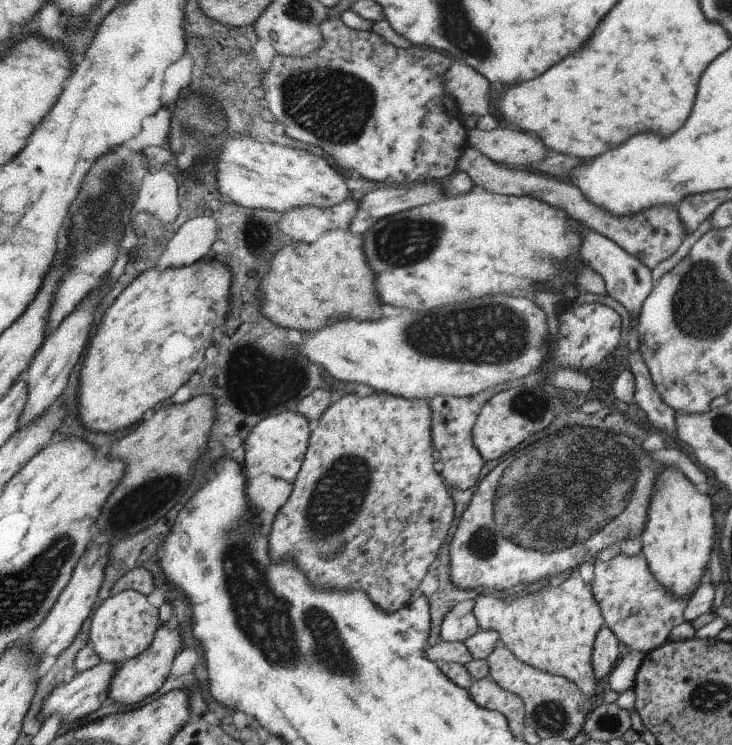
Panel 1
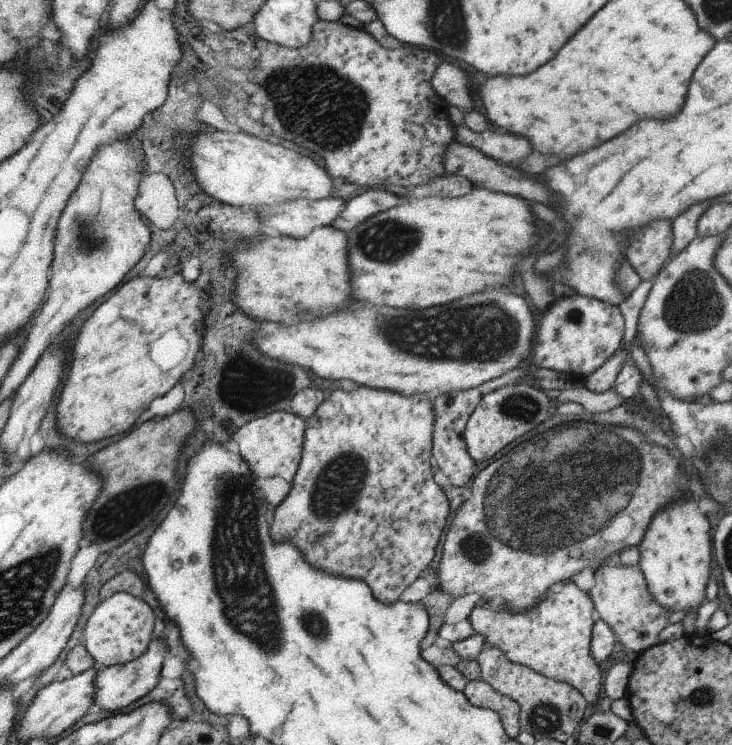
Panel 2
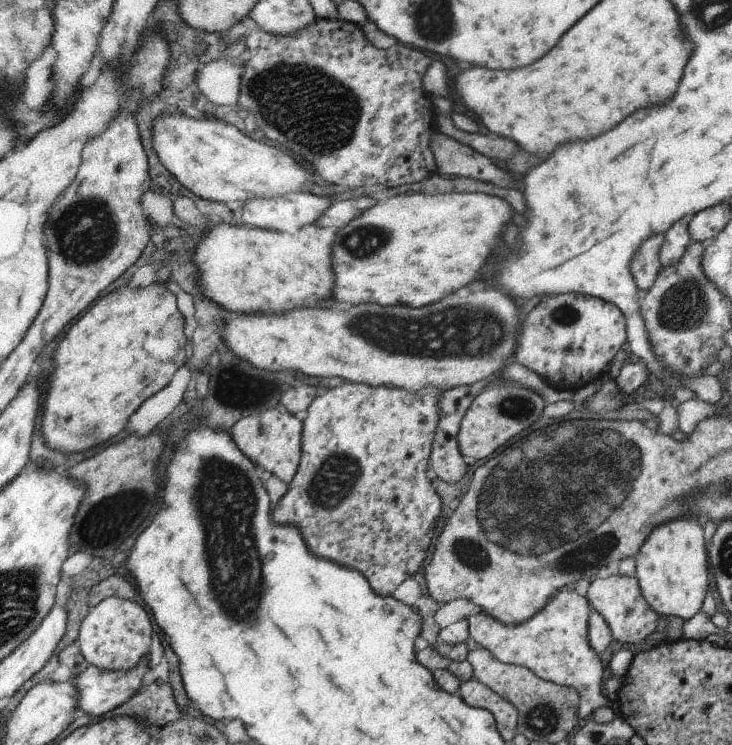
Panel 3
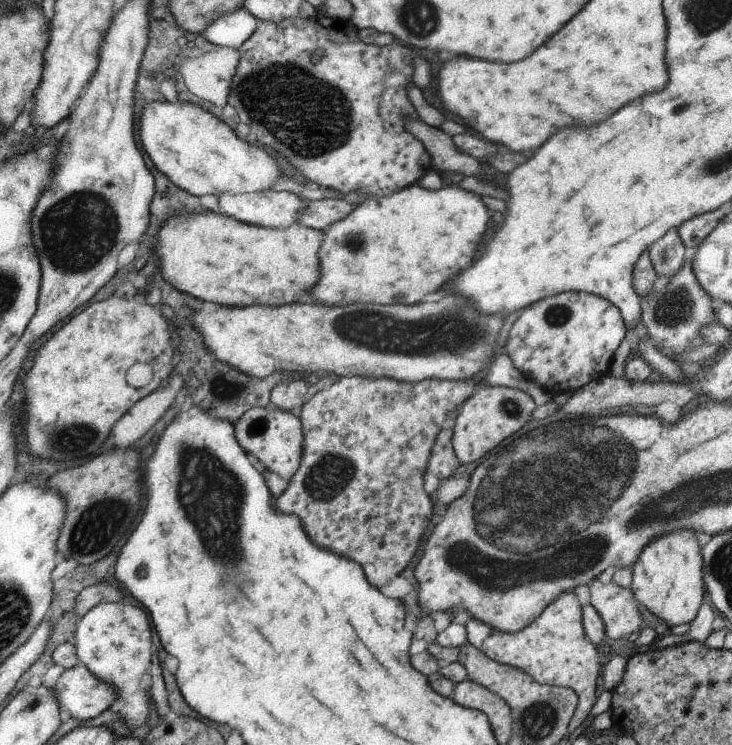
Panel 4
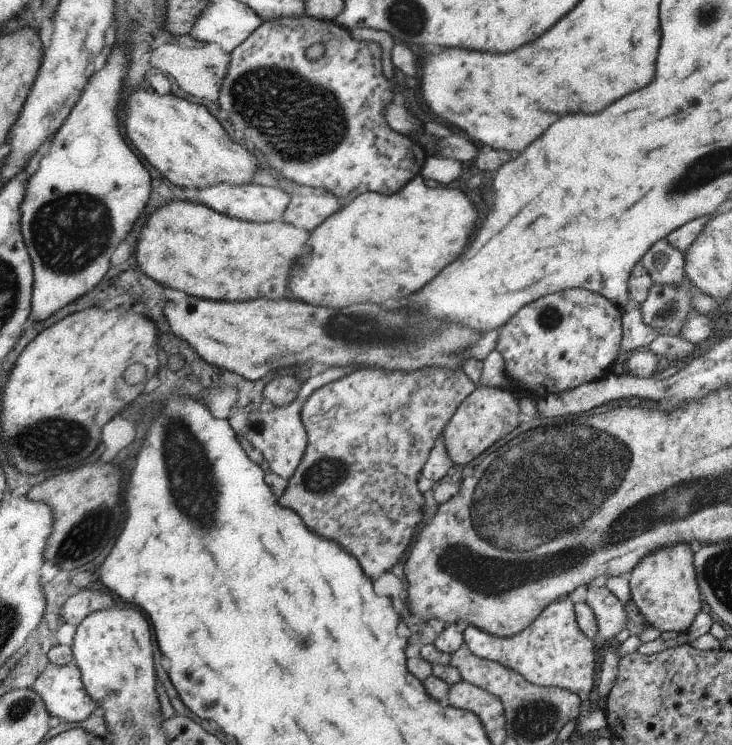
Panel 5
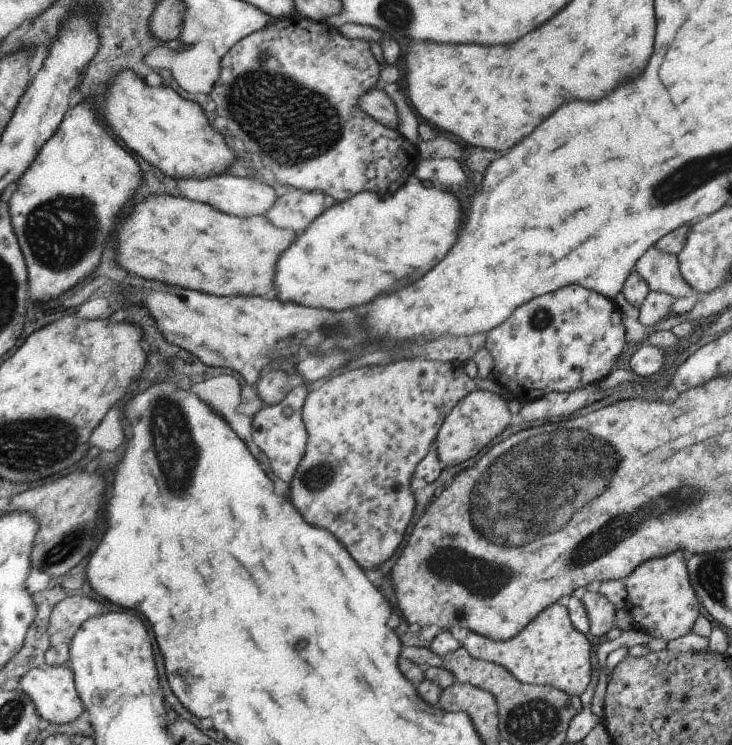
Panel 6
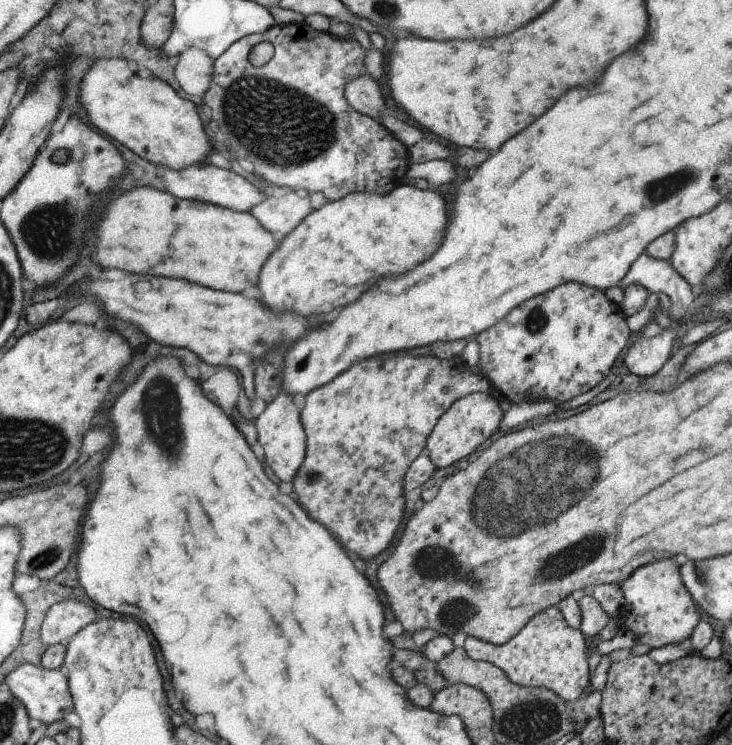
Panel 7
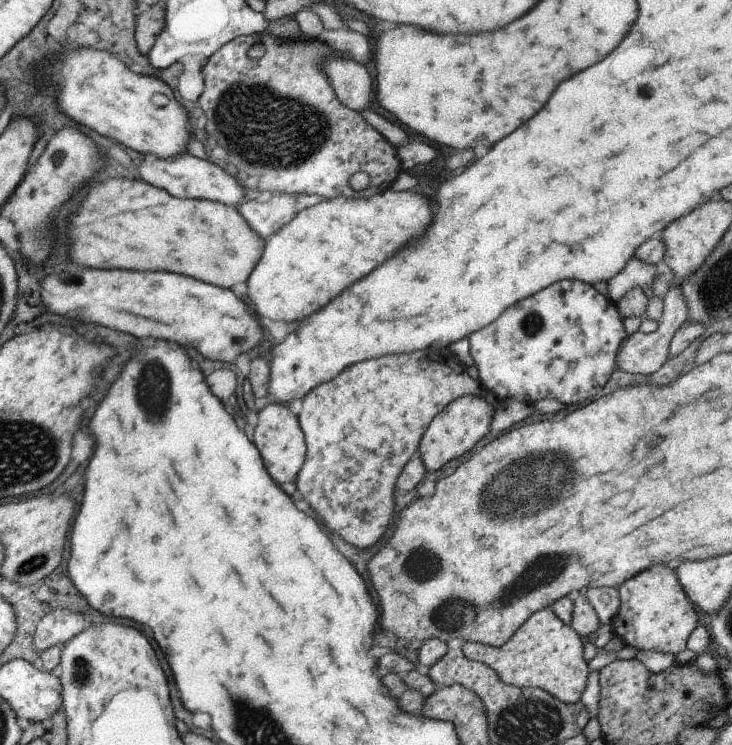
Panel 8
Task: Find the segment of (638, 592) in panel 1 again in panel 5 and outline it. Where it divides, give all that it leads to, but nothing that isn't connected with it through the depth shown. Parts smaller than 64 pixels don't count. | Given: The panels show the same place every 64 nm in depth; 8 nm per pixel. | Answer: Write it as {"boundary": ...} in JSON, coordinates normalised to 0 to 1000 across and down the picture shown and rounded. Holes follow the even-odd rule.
{"boundary":[[[807,787],[799,809],[806,813],[817,840],[817,855],[828,859],[855,844],[858,830],[852,812],[828,787]]]}

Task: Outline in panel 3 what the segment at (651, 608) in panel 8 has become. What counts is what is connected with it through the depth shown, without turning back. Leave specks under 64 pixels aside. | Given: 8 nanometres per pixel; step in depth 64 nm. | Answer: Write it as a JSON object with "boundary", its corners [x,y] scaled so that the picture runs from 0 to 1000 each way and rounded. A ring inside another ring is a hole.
{"boundary":[[[923,695],[891,711],[870,741],[867,770],[881,808],[900,826],[941,832],[959,817],[967,795],[966,736],[954,695]]]}

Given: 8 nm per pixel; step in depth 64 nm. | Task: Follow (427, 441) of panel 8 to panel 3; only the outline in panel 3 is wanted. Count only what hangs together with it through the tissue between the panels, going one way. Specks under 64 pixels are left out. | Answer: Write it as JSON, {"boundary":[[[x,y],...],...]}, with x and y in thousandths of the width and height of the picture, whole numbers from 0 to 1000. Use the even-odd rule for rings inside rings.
{"boundary":[[[708,515],[669,517],[648,536],[631,562],[624,589],[633,613],[642,621],[667,615],[697,588],[738,564],[743,546],[743,537],[730,523]]]}

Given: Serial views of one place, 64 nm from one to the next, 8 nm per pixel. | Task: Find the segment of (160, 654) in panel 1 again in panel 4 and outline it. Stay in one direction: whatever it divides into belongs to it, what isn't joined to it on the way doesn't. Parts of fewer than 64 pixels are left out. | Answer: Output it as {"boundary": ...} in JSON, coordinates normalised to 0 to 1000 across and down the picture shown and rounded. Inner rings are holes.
{"boundary":[[[115,893],[90,897],[78,918],[70,925],[75,926],[81,946],[94,964],[107,966],[134,965],[156,948],[161,932],[145,915],[137,915]]]}

